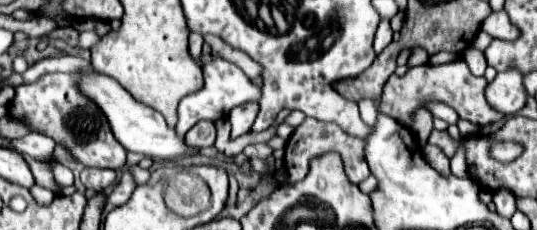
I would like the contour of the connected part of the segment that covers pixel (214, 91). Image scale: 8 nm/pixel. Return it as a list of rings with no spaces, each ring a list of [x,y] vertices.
[[[212,52],[212,60],[202,66],[202,72],[204,72],[202,90],[190,94],[188,98],[182,98],[182,102],[178,106],[178,124],[176,124],[178,134],[186,134],[200,120],[210,120],[210,122],[222,120],[228,116],[228,112],[234,106],[246,104],[246,102],[258,102],[262,96],[260,86],[256,86],[236,64],[224,60],[222,56],[218,56],[214,52]]]

